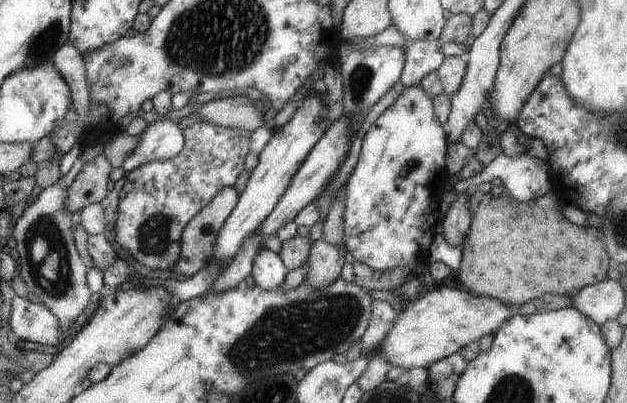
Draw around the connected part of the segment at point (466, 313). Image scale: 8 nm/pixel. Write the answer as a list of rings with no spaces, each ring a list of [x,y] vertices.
[[[438,285],[437,289],[403,304],[396,314],[396,321],[392,323],[392,329],[380,341],[377,353],[392,366],[405,370],[410,367],[425,368],[433,361],[460,351],[468,343],[477,342],[484,335],[494,335],[516,314],[516,307],[500,303],[498,299],[476,296],[456,287]]]

